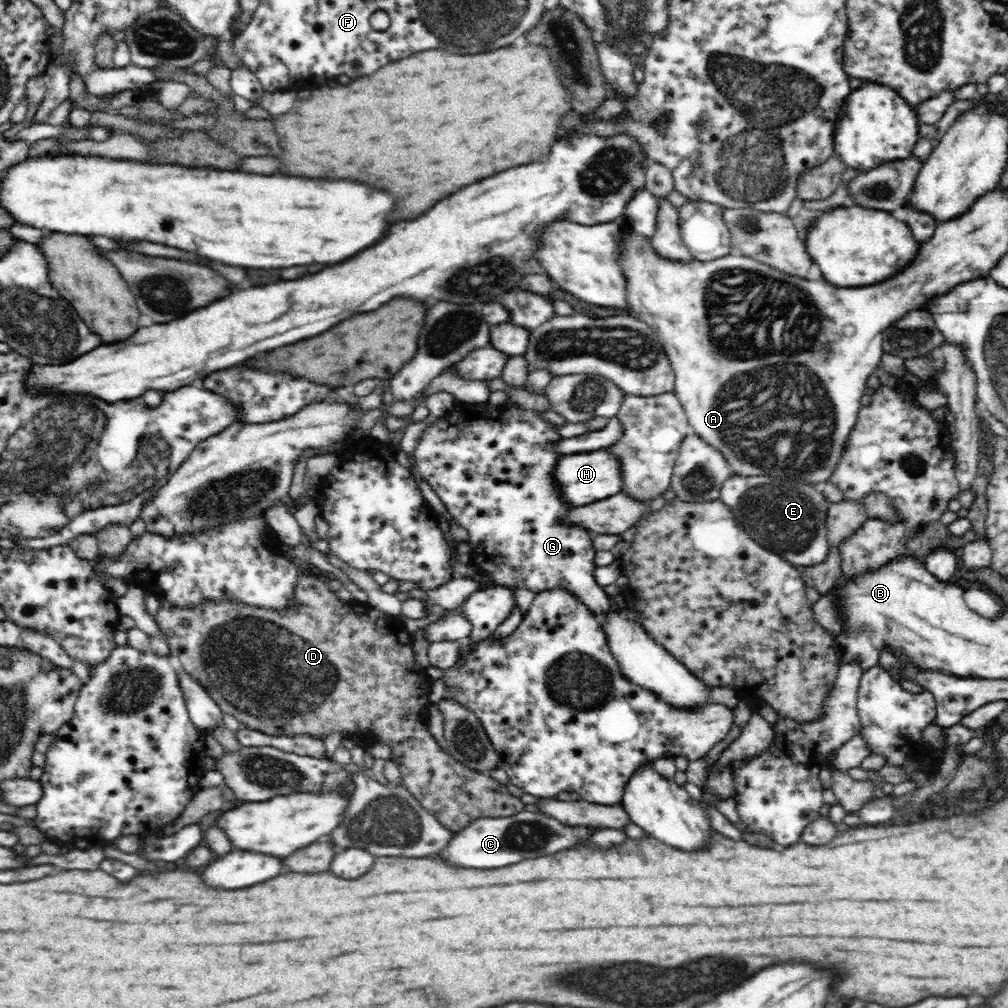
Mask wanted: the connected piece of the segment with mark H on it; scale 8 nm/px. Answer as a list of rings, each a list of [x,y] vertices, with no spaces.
[[[606,449],[562,455],[555,464],[553,474],[554,481],[560,489],[562,500],[572,507],[587,505],[622,492],[619,460]]]

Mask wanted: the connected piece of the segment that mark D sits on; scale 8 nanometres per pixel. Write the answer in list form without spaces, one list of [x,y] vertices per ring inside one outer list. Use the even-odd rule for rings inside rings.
[[[302,574],[302,576],[297,576],[297,581],[293,586],[293,596],[287,602],[286,608],[282,608],[282,611],[268,607],[256,607],[256,605],[230,599],[229,596],[222,596],[220,600],[202,600],[202,604],[198,604],[197,607],[178,607],[178,604],[172,604],[169,600],[162,600],[154,617],[159,631],[165,637],[169,650],[172,650],[171,654],[178,654],[176,658],[180,658],[180,662],[182,662],[180,666],[186,668],[186,673],[217,702],[223,713],[232,715],[246,727],[272,736],[310,735],[324,738],[333,732],[348,732],[353,738],[362,736],[362,738],[370,738],[376,744],[384,742],[392,749],[392,759],[399,768],[402,781],[398,784],[402,784],[407,791],[410,791],[418,799],[418,802],[440,821],[440,824],[454,832],[464,828],[470,821],[478,820],[478,818],[507,818],[526,810],[520,797],[513,796],[506,789],[506,784],[501,784],[485,772],[472,770],[456,760],[450,753],[442,752],[440,744],[428,732],[427,720],[432,703],[426,696],[428,696],[431,687],[430,684],[426,684],[428,676],[425,668],[421,667],[414,659],[414,653],[411,651],[413,638],[402,625],[399,615],[386,614],[376,607],[362,602],[355,602],[354,604],[342,602],[340,598],[336,598],[336,594],[330,594],[330,588],[324,582],[320,582],[320,578]]]

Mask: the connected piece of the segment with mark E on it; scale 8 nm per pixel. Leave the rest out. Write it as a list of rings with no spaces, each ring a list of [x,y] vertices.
[[[734,475],[723,483],[719,500],[731,508],[737,522],[760,546],[778,553],[793,565],[816,566],[828,558],[830,545],[825,520],[829,502],[822,496],[821,487],[794,479],[782,480],[768,476],[742,478],[740,475]]]

